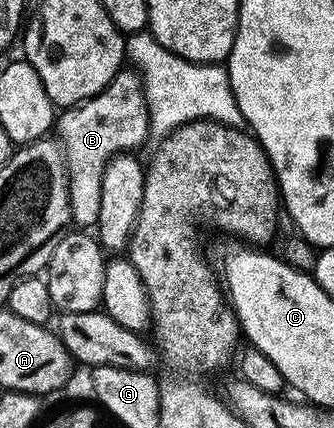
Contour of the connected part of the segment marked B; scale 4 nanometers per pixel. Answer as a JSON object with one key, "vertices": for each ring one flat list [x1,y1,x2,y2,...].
{"vertices":[[134,68,119,70,99,94,78,106,63,109,56,118,56,134,66,151,66,166,70,170,70,213,73,221,79,222,82,228,97,227,101,180,106,166,118,154,138,152,149,139,149,112,138,71]]}

